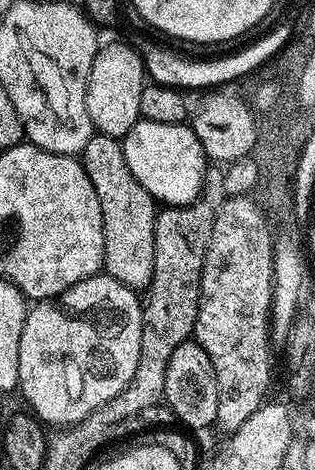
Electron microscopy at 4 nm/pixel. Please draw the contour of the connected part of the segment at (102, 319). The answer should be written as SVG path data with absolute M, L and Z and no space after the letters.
M100 271L95 276L69 287L61 296L50 301L41 301L32 304L27 311L27 318L21 327L21 347L19 348L19 383L18 392L23 392L23 397L27 400L26 408L34 416L48 426L61 425L59 427L72 427L81 419L85 419L95 409L99 409L109 399L113 399L133 379L133 371L137 371L137 359L141 355L141 331L143 330L143 306L141 297L136 290L125 287L117 283L117 279L108 277L106 272Z

